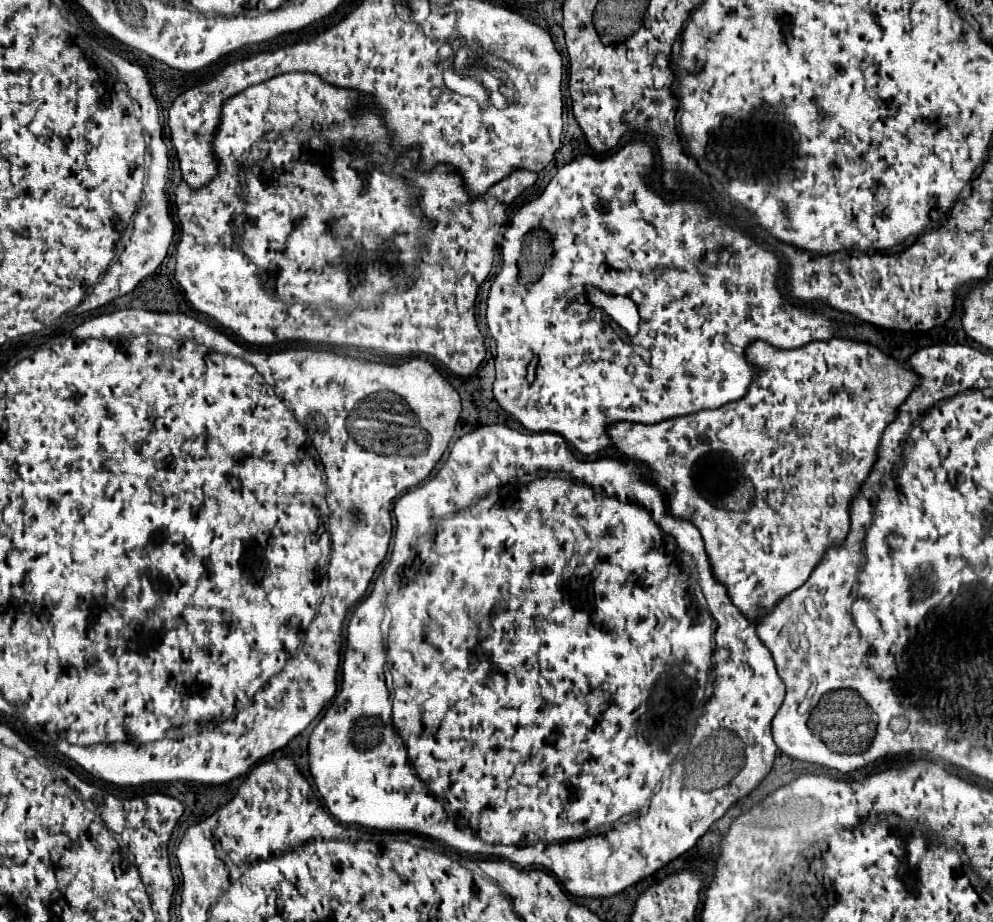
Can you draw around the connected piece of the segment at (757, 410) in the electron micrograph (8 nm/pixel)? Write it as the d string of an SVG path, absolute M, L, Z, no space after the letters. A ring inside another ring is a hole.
M853 339L811 341L811 343L807 343L799 349L791 349L791 351L775 349L773 345L767 345L765 341L753 341L747 347L745 355L747 355L747 361L751 365L755 365L755 369L759 373L753 377L753 381L747 389L747 395L741 397L739 401L721 405L717 409L703 409L703 411L681 415L681 417L675 417L675 419L665 419L665 421L655 423L655 425L617 421L617 423L611 423L607 427L607 435L613 443L613 447L623 455L623 461L637 461L641 467L645 465L643 467L645 477L667 499L667 513L671 513L677 519L691 521L701 531L701 537L705 541L705 551L707 551L707 557L711 561L711 569L713 569L715 579L721 585L727 587L729 599L743 613L743 617L747 617L749 621L757 621L763 613L767 613L767 609L773 609L789 593L799 589L809 579L813 569L821 563L823 553L831 545L839 545L845 539L845 533L847 533L845 525L851 521L849 519L851 517L849 515L851 501L855 499L855 495L859 495L861 485L865 483L867 475L871 473L871 467L875 465L877 449L879 449L881 435L883 435L885 427L895 421L895 415L897 415L899 407L911 395L911 391L915 389L915 383L919 381L919 375L911 367L907 367L905 363L899 363L897 359L883 353L879 347L875 347L871 343L853 341Z

